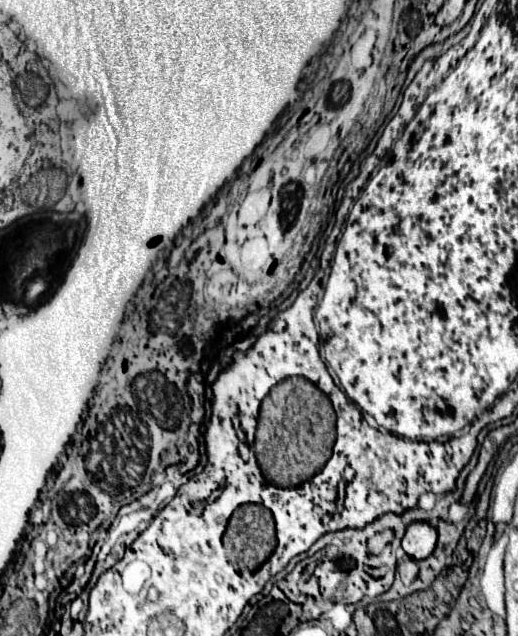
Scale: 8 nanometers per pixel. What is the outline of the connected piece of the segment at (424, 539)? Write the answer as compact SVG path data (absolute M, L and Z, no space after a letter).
M414 521L406 527L402 547L412 559L420 561L420 559L426 559L428 555L432 555L432 551L436 549L436 541L438 541L436 527L432 527L426 521Z

